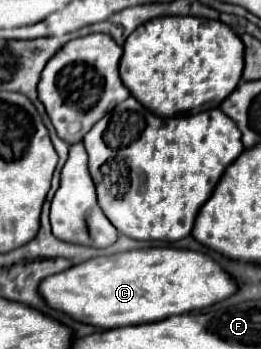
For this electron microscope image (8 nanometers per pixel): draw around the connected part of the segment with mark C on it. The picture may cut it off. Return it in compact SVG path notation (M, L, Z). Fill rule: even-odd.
M144 248L112 256L98 256L74 264L68 270L44 278L44 282L40 282L38 286L38 294L52 310L60 310L70 318L74 318L76 322L110 330L118 326L156 322L174 314L194 312L232 296L236 288L238 288L236 282L208 254L180 248Z

